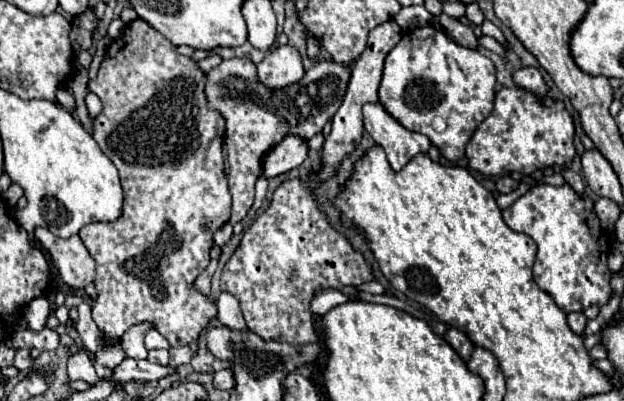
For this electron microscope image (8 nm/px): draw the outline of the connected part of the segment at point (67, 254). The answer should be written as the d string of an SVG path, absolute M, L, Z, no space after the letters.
M38 227L34 231L34 235L48 249L48 253L52 255L52 261L56 265L60 265L60 263L64 265L64 269L58 269L58 273L60 273L60 279L68 287L84 289L86 285L90 285L94 281L94 277L96 277L94 259L90 257L90 253L86 251L86 247L82 245L78 235L74 235L70 239L60 239L42 227Z

